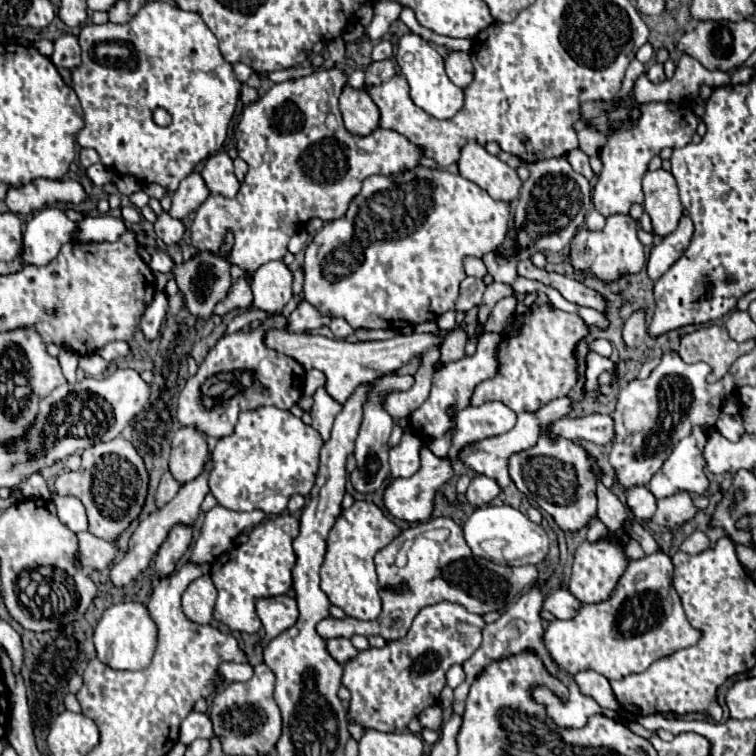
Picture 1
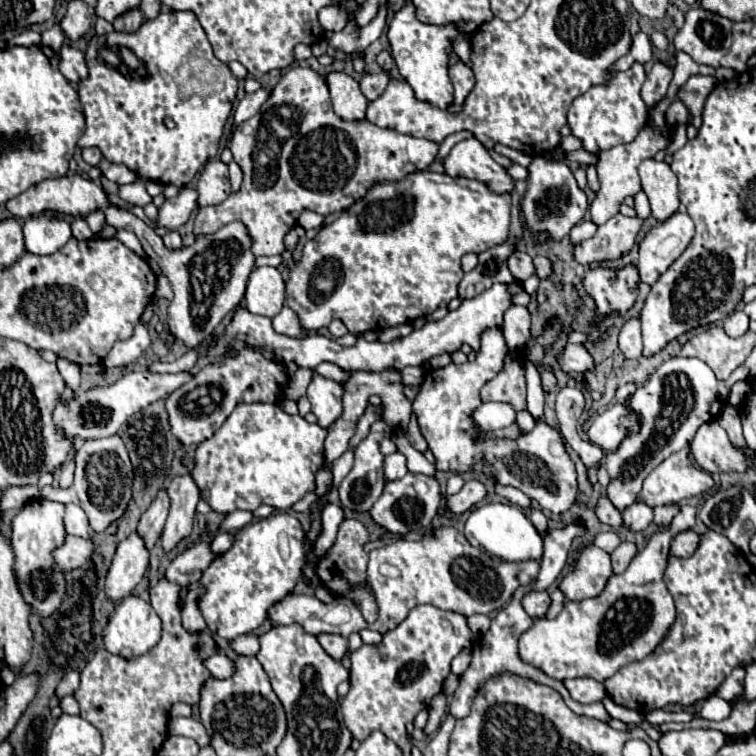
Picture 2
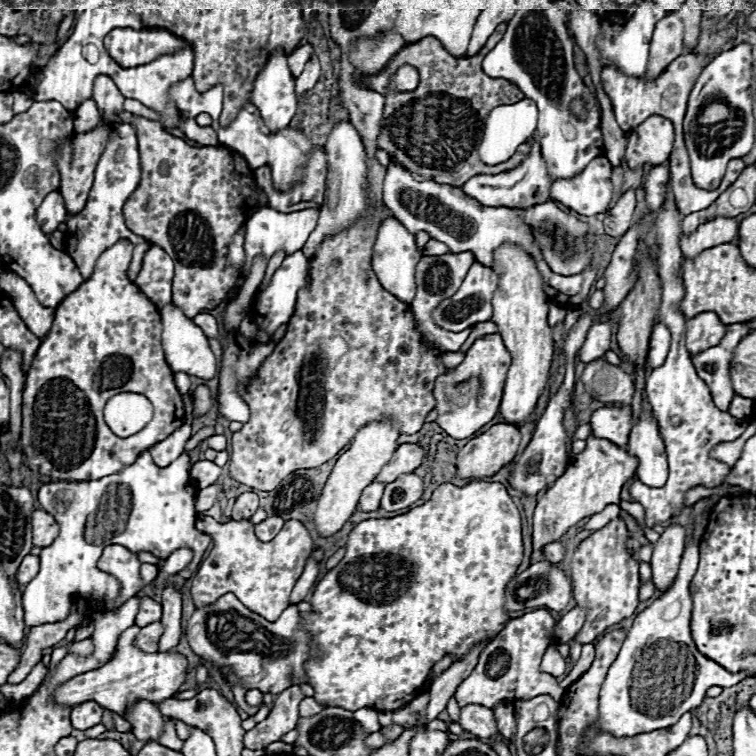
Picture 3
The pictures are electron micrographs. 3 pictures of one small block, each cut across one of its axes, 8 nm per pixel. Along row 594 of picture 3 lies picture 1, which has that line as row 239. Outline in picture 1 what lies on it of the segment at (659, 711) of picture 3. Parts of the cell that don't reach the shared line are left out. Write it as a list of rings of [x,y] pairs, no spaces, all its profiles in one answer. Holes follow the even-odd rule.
[[[684,214],[678,222],[678,228],[670,234],[666,234],[656,246],[652,246],[648,262],[646,262],[646,272],[650,276],[650,280],[658,280],[688,248],[690,238],[692,238],[694,226],[692,220]]]

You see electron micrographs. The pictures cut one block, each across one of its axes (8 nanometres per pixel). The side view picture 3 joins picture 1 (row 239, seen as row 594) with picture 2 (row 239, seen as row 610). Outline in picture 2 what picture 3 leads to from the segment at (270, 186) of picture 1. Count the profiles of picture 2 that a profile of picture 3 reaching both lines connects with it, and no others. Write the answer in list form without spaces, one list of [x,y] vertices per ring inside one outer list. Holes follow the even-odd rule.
[[[292,66],[286,74],[282,74],[280,82],[274,86],[270,98],[262,104],[260,112],[252,116],[250,120],[242,122],[234,132],[230,152],[234,162],[238,162],[238,166],[244,172],[240,190],[228,196],[218,206],[198,208],[194,234],[212,234],[224,224],[232,220],[240,220],[248,226],[254,256],[282,254],[284,234],[290,230],[290,226],[296,224],[302,210],[314,210],[322,216],[342,212],[350,208],[358,198],[364,198],[374,184],[398,182],[412,172],[426,170],[434,162],[440,150],[438,142],[398,134],[396,130],[380,128],[372,122],[368,122],[368,128],[366,128],[362,126],[362,122],[358,126],[354,122],[340,120],[328,106],[330,106],[330,92],[322,74],[302,66]]]

